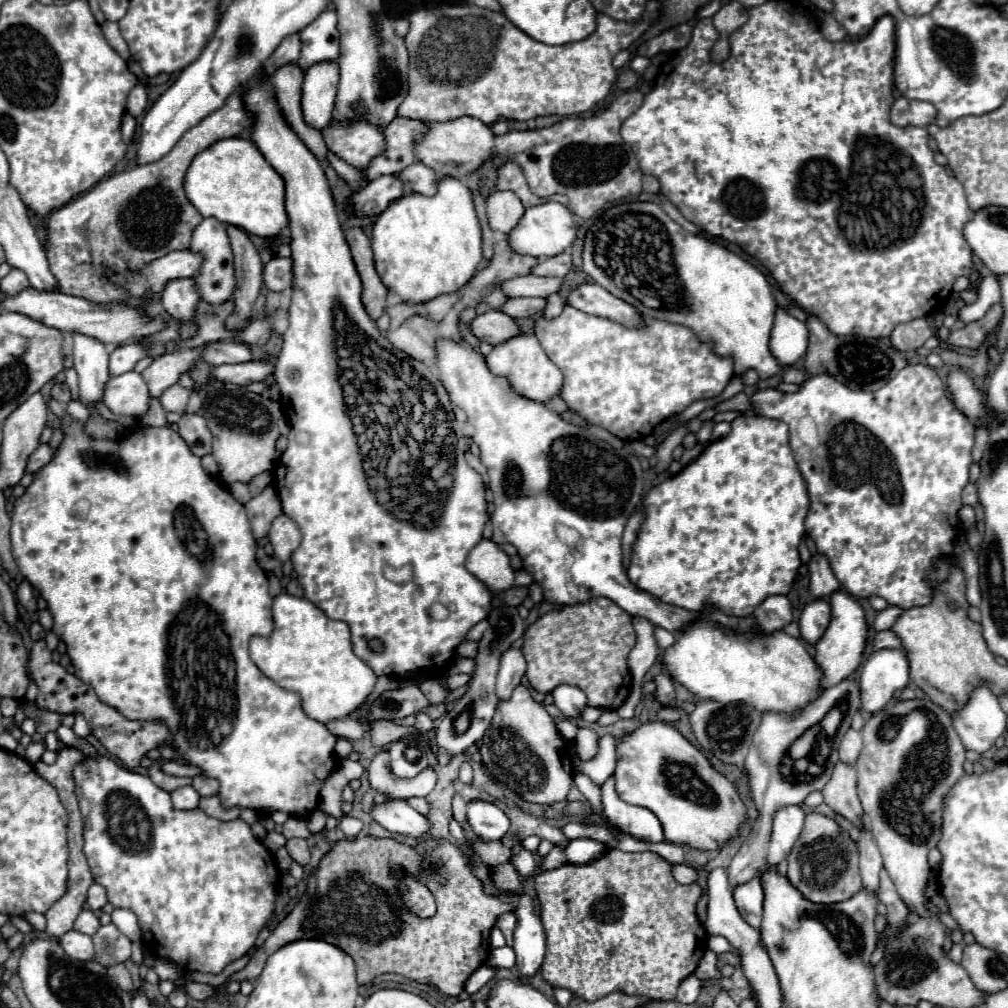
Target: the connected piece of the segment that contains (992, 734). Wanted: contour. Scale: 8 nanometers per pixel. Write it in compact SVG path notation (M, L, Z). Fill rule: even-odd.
M985 684L975 686L969 692L967 702L951 716L951 722L963 746L979 754L987 752L1007 730L1005 712L1001 710L997 696Z

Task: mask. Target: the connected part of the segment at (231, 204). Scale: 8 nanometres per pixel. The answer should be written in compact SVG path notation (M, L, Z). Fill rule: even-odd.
M225 138L199 152L185 172L183 188L201 216L215 216L219 222L239 226L261 238L275 238L287 228L283 178L267 164L251 140Z

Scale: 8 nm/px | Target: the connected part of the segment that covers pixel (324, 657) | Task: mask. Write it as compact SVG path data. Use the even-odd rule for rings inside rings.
M287 592L279 594L273 600L273 622L275 622L275 628L273 628L271 636L267 636L267 638L253 636L249 640L251 660L257 664L257 668L267 678L271 678L283 690L299 694L301 696L301 708L309 718L319 720L319 722L345 718L345 716L353 714L365 702L365 698L373 692L377 676L361 658L355 656L355 652L351 648L349 626L345 622L329 620L313 602L309 602L307 598L291 596Z

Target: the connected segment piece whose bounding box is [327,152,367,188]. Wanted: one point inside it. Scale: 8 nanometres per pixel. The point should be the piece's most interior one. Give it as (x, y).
(352, 176)

